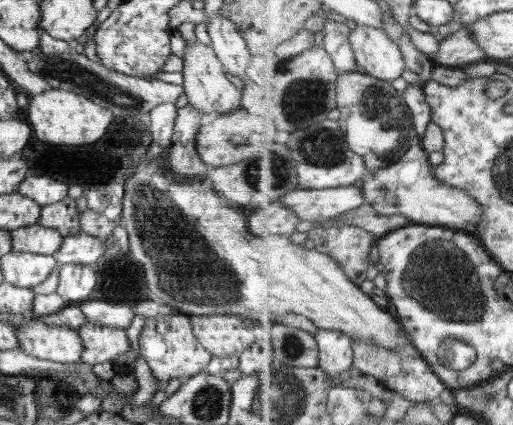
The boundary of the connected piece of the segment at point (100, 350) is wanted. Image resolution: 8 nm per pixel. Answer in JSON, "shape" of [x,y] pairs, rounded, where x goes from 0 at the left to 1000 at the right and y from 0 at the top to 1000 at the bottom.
{"shape":[[[166,760],[152,781],[164,807],[162,856],[222,852],[257,821],[248,776],[238,769]]]}

